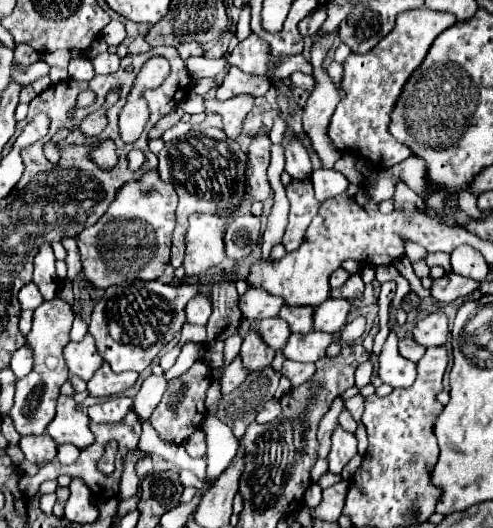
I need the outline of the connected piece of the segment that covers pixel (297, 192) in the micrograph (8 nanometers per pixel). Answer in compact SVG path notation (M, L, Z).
M292 179L286 185L286 193L290 201L290 219L288 219L288 227L286 227L282 245L286 247L286 251L294 251L304 241L304 233L308 225L312 223L314 215L318 213L320 203L314 197L310 179L304 179L304 181Z

